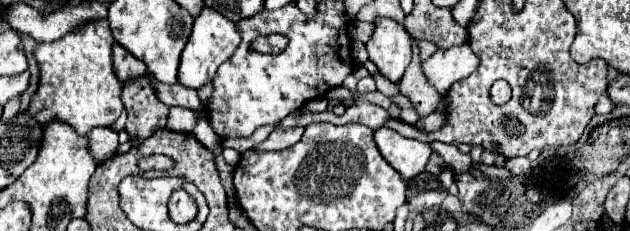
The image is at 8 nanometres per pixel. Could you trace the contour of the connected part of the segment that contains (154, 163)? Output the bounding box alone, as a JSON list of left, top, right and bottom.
[140,154,174,171]

